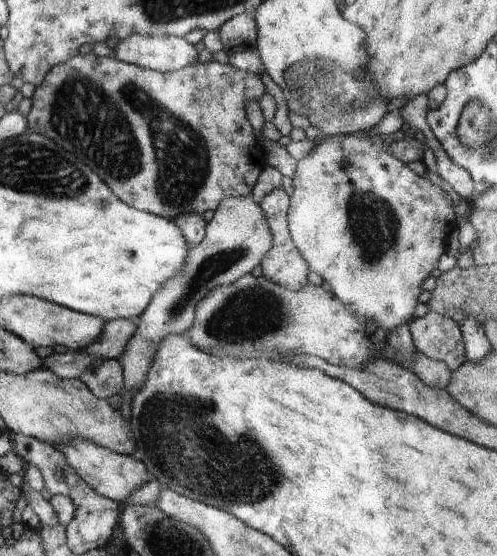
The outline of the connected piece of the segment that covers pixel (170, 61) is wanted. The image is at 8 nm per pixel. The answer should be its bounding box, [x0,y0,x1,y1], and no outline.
[115,35,198,72]

